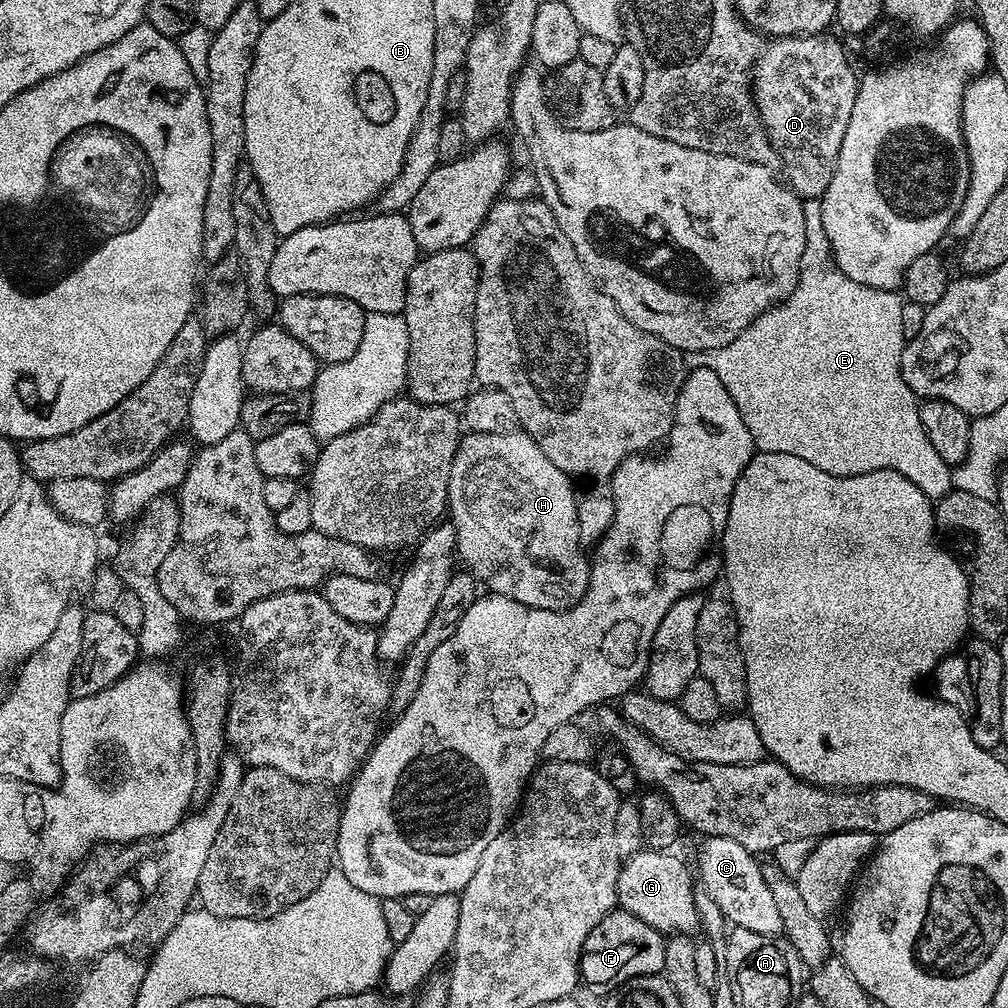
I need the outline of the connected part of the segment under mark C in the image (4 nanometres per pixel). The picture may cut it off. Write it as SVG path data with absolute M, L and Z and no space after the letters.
M710 836L703 841L700 857L696 860L695 871L698 873L699 887L722 910L725 921L729 925L754 930L758 934L779 936L783 933L782 914L778 914L778 905L770 895L770 886L766 878L762 878L762 864L753 853L747 852L738 842L731 838Z

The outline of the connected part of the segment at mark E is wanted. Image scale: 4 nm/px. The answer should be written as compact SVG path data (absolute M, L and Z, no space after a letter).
M803 249L800 259L800 275L794 280L796 289L784 301L781 299L773 303L772 307L766 309L762 315L754 318L754 322L746 326L746 330L742 330L742 334L738 334L734 342L718 350L687 353L687 367L689 369L709 368L714 370L714 374L718 374L722 386L730 390L730 398L734 398L734 406L738 406L738 414L742 414L742 422L746 422L746 430L750 430L752 446L756 452L794 454L794 458L802 458L802 462L810 462L810 466L818 466L818 470L826 470L826 474L835 476L857 476L858 474L870 474L874 470L894 470L910 478L910 482L914 482L914 486L918 486L918 490L922 490L922 494L926 494L928 500L933 502L941 500L946 493L953 491L953 465L947 464L942 454L934 450L930 438L926 438L926 430L922 430L918 397L910 390L910 386L906 386L906 378L902 378L902 354L906 343L902 334L901 319L902 308L905 304L903 295L896 290L891 296L888 296L891 290L876 289L872 292L874 286L860 288L862 282L854 282L854 278L844 280L846 274L836 276L840 269L828 271L828 268L824 268L824 264L816 264L816 260L820 260L820 256L808 256L808 252Z

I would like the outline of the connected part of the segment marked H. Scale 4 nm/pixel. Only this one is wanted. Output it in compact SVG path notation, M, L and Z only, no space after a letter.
M523 430L515 432L468 432L461 435L460 445L454 454L454 462L450 466L450 482L448 483L448 506L447 515L450 523L456 531L456 552L464 559L463 567L476 577L481 585L484 584L489 593L497 596L505 596L514 602L522 602L531 608L541 608L542 610L554 610L563 612L565 608L573 608L580 601L582 594L588 585L588 570L590 567L589 557L580 543L580 527L578 526L578 510L576 509L577 489L572 489L574 485L573 477L567 476L530 438Z

